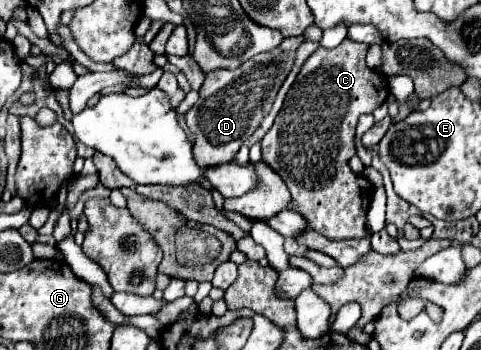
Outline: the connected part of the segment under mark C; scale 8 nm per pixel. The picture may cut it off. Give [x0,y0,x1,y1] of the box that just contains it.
[261,38,389,240]

